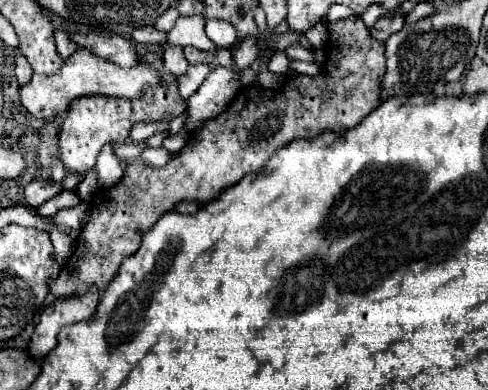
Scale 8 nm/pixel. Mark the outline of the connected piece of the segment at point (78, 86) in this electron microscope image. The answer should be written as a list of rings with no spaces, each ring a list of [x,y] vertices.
[[[86,49],[74,51],[62,65],[60,73],[52,75],[34,75],[34,79],[20,89],[20,101],[22,105],[40,119],[52,121],[56,115],[64,113],[68,105],[84,95],[114,95],[114,97],[138,97],[142,93],[144,85],[156,85],[160,81],[160,75],[148,67],[148,65],[136,65],[132,69],[122,69],[114,63],[102,61],[100,57],[92,55]]]

